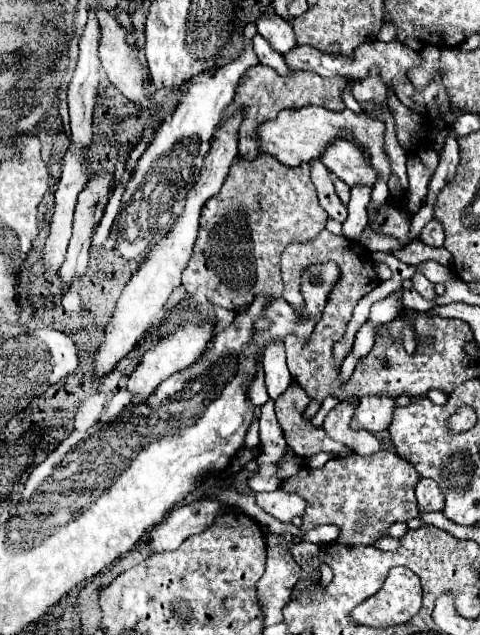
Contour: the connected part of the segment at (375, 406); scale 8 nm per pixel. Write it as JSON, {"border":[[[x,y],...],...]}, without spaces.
{"border":[[[370,395],[362,397],[352,419],[354,429],[366,431],[384,431],[392,421],[392,413],[396,409],[396,399],[388,395]]]}

